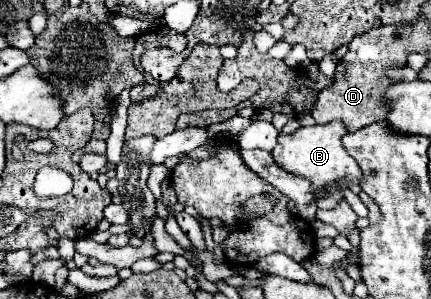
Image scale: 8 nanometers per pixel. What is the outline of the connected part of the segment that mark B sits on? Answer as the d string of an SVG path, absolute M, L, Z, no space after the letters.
M330 122L330 124L314 124L314 126L302 126L298 128L294 134L280 134L278 136L278 146L274 148L274 162L286 170L288 174L294 174L294 176L302 176L306 180L310 180L312 184L312 194L314 194L314 200L316 200L316 206L318 202L322 202L322 206L318 208L324 208L324 210L332 210L340 200L344 200L342 196L342 190L344 188L350 188L352 184L360 184L362 182L362 172L360 172L360 166L356 164L356 160L344 150L342 146L342 140L340 136L346 134L346 128L340 124L340 122Z

